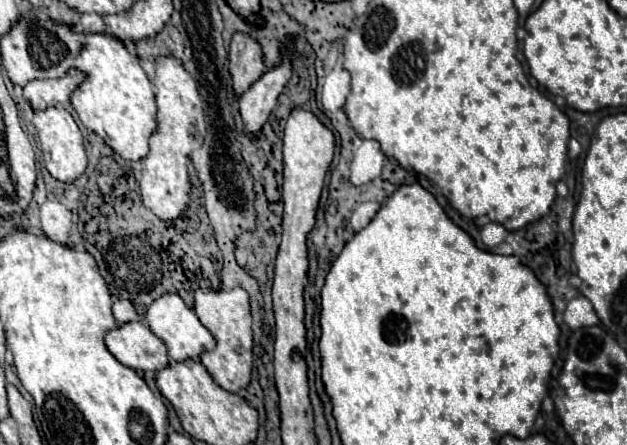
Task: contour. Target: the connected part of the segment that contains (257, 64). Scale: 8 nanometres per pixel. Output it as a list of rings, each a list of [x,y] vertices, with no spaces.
[[[243,33],[233,35],[229,45],[229,73],[237,97],[241,97],[265,73],[263,53],[257,41]]]

